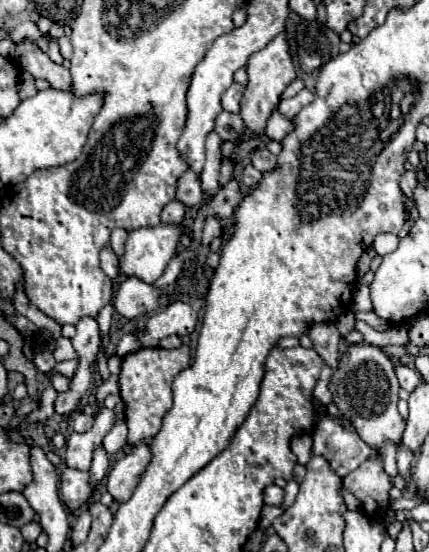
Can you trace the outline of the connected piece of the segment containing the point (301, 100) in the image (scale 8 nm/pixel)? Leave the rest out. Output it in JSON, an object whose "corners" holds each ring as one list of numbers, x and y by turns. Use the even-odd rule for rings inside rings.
{"corners":[[302,89,298,95,290,97,290,99,282,99,278,105,278,113,282,113,286,119,292,119,302,107,306,107,310,101,314,99,314,93,308,89]]}

